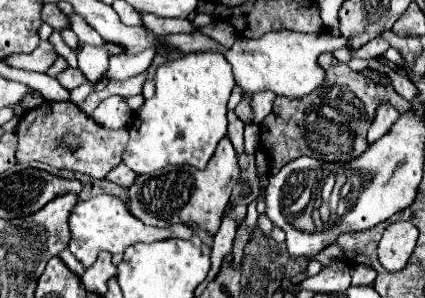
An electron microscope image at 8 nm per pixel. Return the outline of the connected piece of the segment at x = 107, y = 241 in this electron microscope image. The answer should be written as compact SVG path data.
M94 196L86 202L78 202L72 208L72 214L68 218L70 222L70 242L68 248L70 252L82 262L84 268L90 268L96 262L96 254L100 250L106 250L110 254L122 254L128 246L136 242L156 242L156 240L168 240L168 238L190 238L192 230L186 224L174 224L170 228L154 228L142 224L138 218L132 218L128 212L124 200L116 196Z

